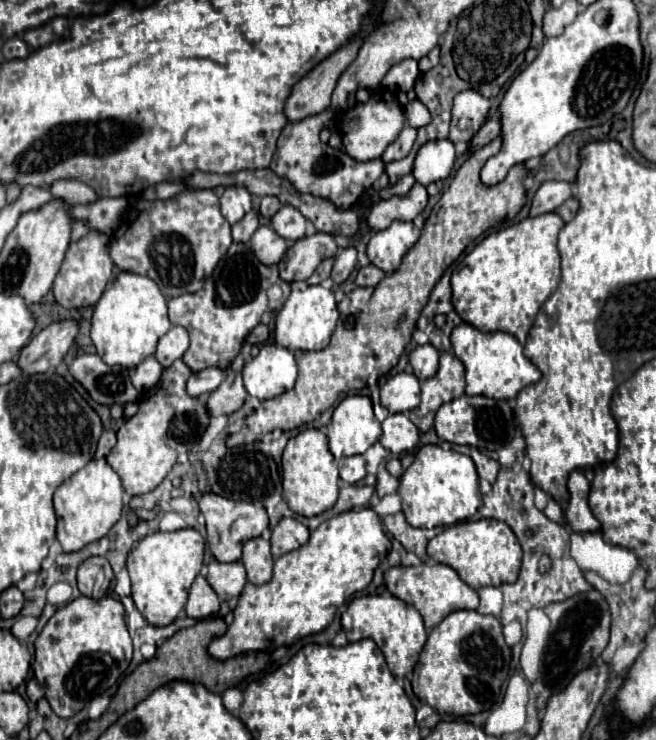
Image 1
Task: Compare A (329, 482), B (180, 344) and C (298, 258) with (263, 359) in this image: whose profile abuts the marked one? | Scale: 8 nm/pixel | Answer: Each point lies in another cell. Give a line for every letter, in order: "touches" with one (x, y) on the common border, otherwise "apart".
A: apart
B: apart
C: apart

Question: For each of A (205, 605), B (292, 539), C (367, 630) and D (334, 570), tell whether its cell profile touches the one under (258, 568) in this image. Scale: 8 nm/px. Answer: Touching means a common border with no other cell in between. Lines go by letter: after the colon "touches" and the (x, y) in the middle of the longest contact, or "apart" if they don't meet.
A: apart
B: touches (270, 547)
C: apart
D: touches (268, 580)

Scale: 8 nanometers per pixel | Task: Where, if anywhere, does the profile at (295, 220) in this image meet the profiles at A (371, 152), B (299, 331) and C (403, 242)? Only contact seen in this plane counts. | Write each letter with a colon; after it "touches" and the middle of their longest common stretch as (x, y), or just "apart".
A: apart
B: apart
C: apart

